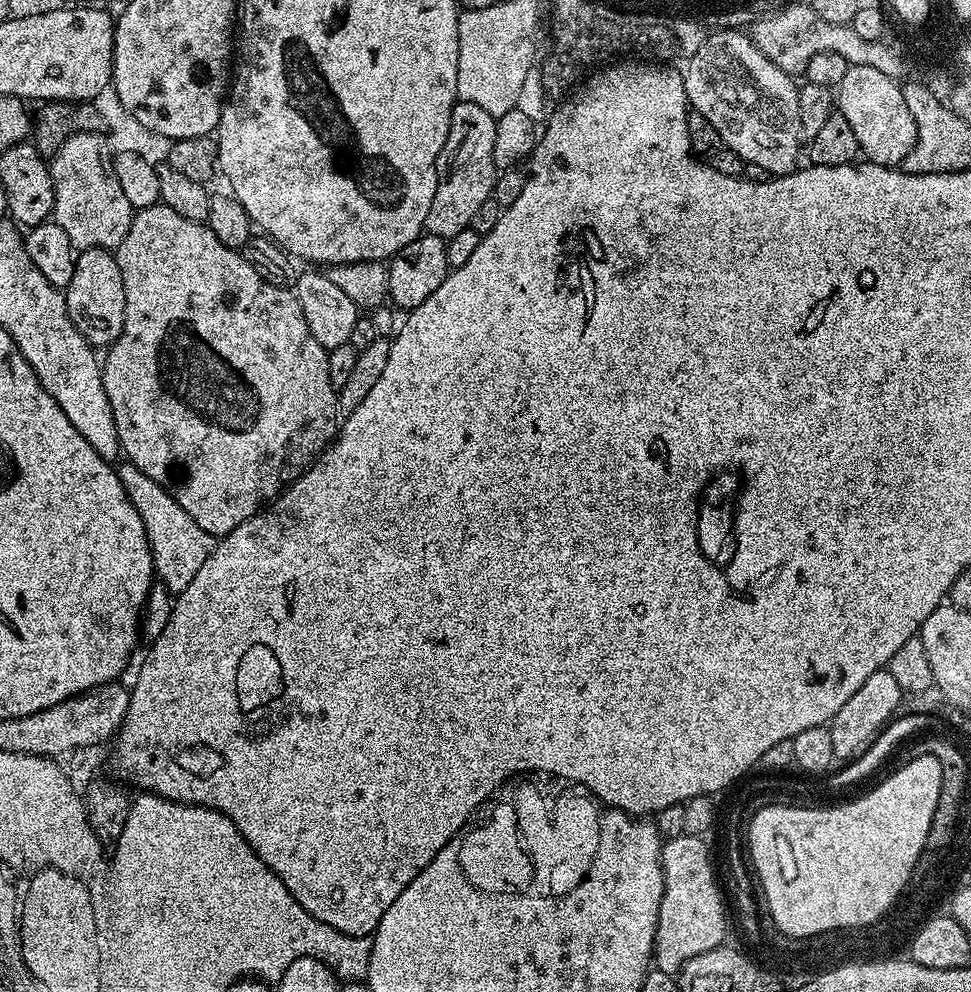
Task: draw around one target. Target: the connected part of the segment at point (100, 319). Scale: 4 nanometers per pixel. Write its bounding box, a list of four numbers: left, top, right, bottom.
[64,248,126,350]

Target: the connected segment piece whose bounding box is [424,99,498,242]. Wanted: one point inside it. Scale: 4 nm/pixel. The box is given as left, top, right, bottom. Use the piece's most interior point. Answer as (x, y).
(470, 180)

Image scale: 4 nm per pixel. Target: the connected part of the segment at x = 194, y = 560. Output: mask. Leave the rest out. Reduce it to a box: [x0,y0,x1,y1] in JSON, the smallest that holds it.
[117,462,216,594]

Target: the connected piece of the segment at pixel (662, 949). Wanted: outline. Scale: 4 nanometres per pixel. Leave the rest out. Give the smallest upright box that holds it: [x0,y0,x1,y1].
[654,834,723,974]

